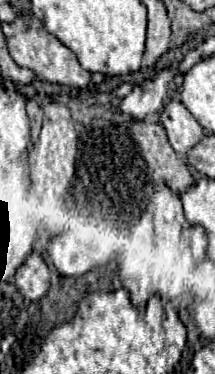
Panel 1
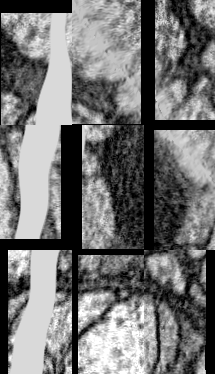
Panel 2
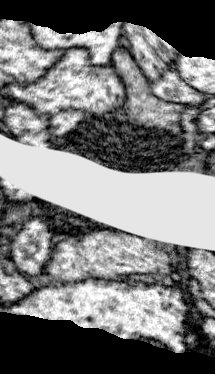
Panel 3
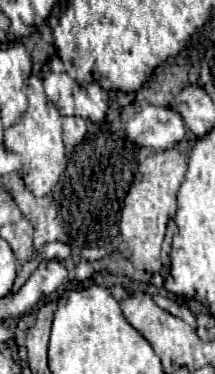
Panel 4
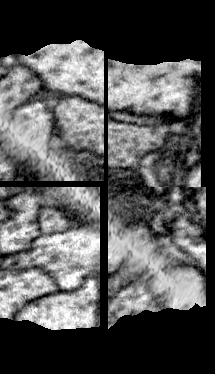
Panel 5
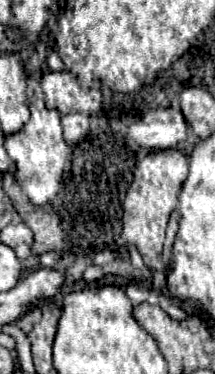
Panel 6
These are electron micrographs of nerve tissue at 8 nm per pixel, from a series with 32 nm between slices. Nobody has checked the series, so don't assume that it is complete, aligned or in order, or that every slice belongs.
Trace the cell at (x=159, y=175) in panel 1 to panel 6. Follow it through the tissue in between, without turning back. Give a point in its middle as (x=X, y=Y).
(x=46, y=225)

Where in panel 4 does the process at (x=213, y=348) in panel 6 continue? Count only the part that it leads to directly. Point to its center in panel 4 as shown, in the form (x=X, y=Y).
(x=173, y=341)

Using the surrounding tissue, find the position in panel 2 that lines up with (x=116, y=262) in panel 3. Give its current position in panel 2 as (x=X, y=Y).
(x=86, y=211)

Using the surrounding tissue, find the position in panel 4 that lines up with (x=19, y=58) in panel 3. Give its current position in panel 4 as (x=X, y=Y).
(x=5, y=81)

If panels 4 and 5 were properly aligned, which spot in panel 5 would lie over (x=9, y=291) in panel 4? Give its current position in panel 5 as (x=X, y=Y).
(x=201, y=270)

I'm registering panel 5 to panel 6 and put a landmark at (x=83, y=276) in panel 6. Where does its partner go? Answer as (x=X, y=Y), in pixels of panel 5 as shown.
(x=177, y=201)

